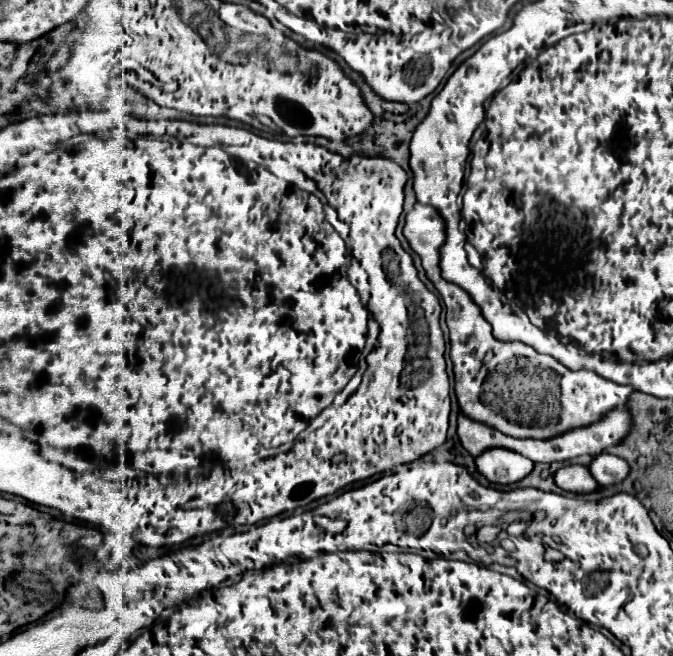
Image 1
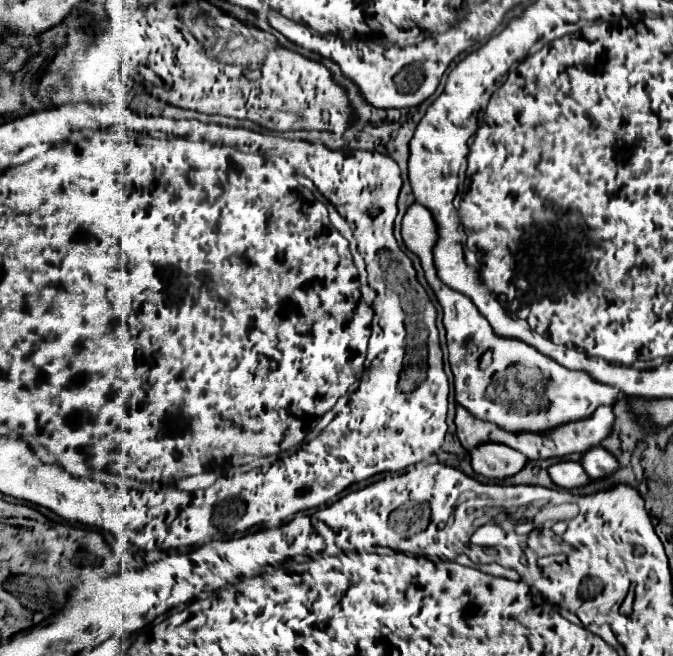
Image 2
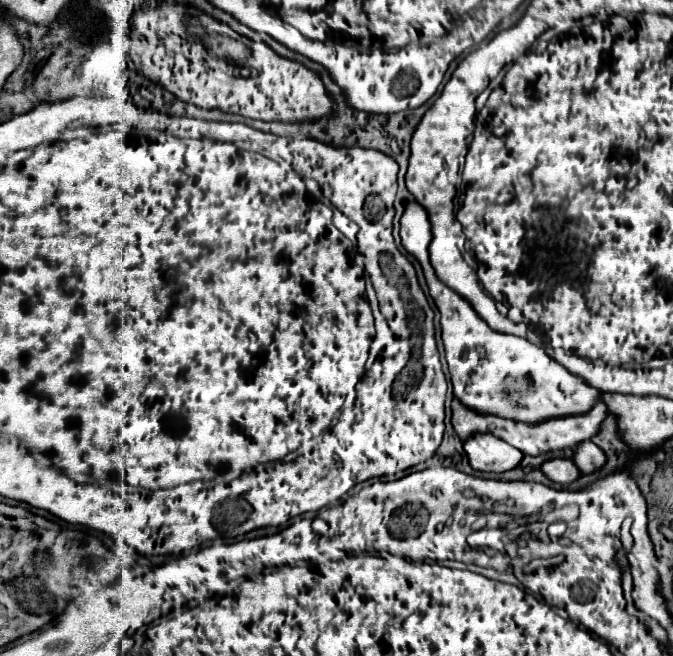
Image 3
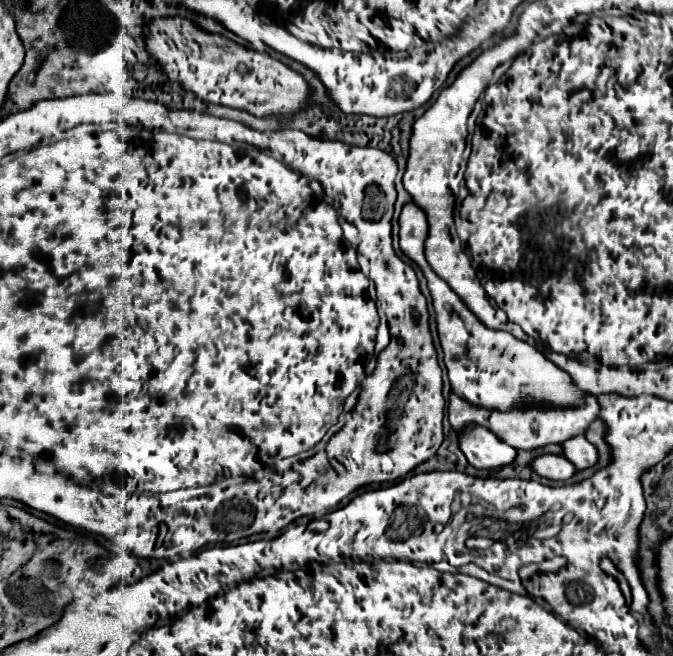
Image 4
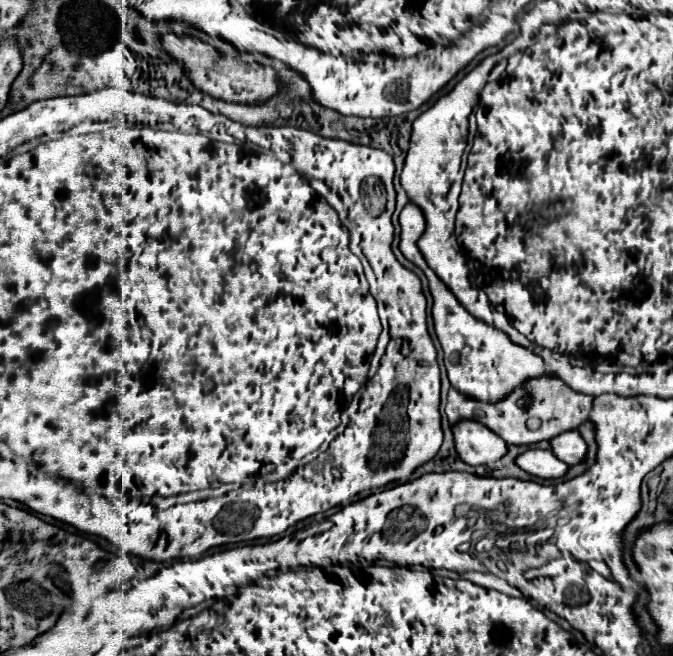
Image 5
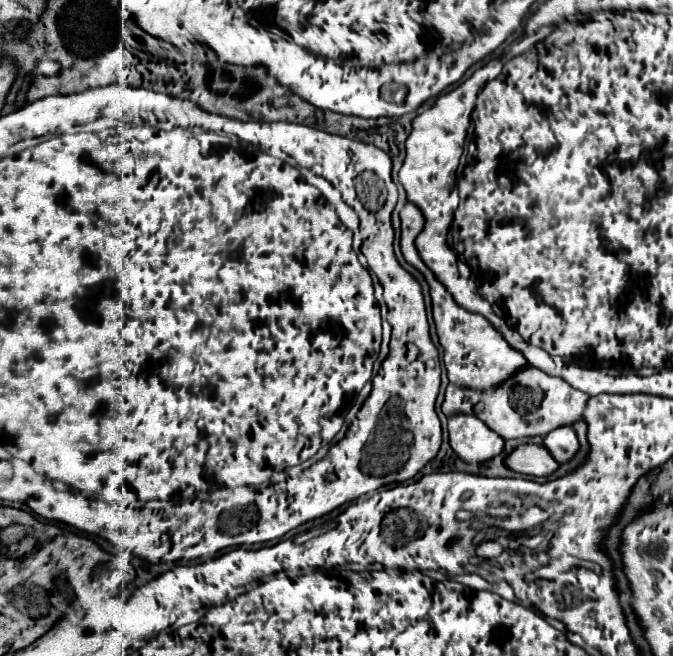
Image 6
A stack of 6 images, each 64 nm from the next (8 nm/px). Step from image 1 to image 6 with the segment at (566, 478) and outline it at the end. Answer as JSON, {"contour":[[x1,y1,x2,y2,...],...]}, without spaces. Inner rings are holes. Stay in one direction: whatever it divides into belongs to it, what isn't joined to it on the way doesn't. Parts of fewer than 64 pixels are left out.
{"contour":[[536,444,518,446,506,458,506,466,526,476,550,476,560,468,560,464,552,458,552,454,544,446]]}

